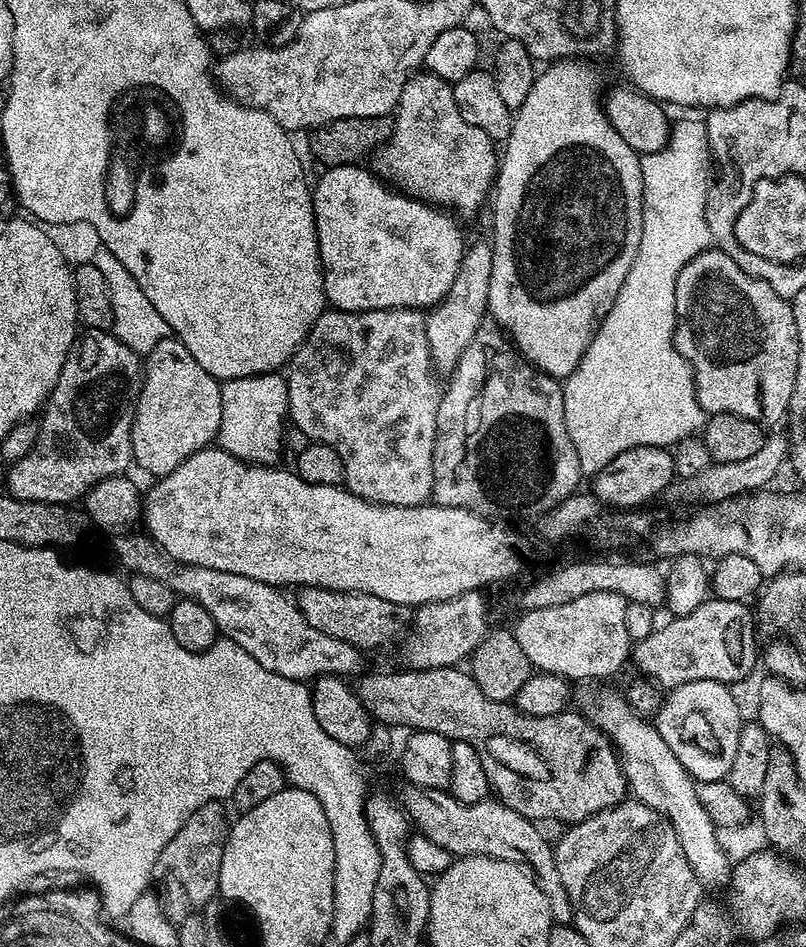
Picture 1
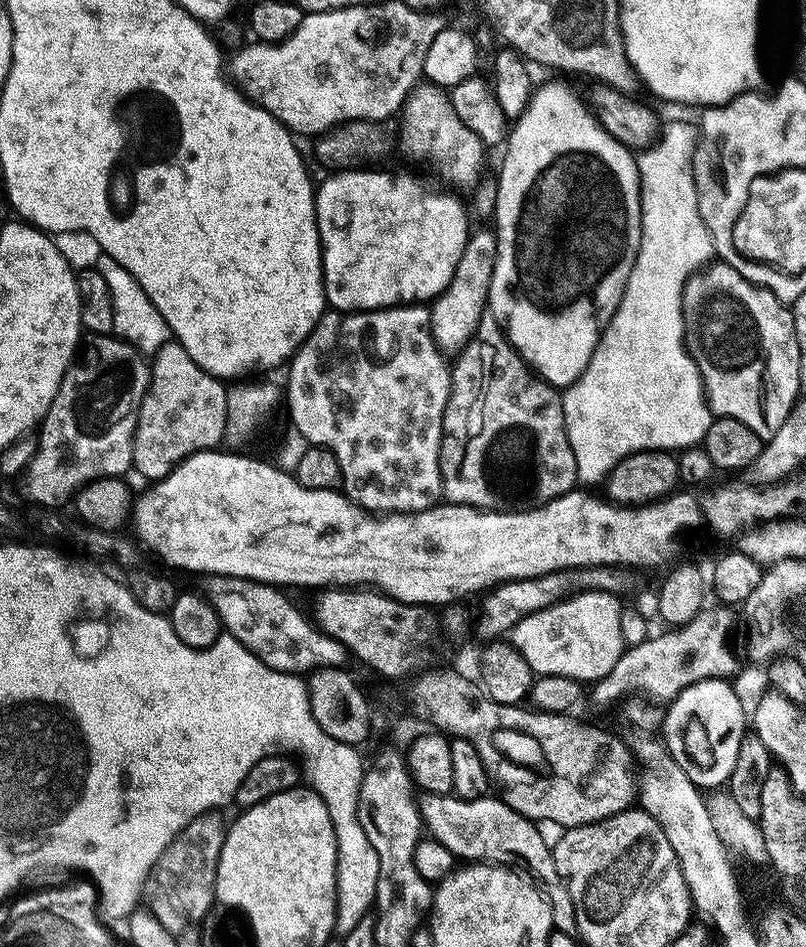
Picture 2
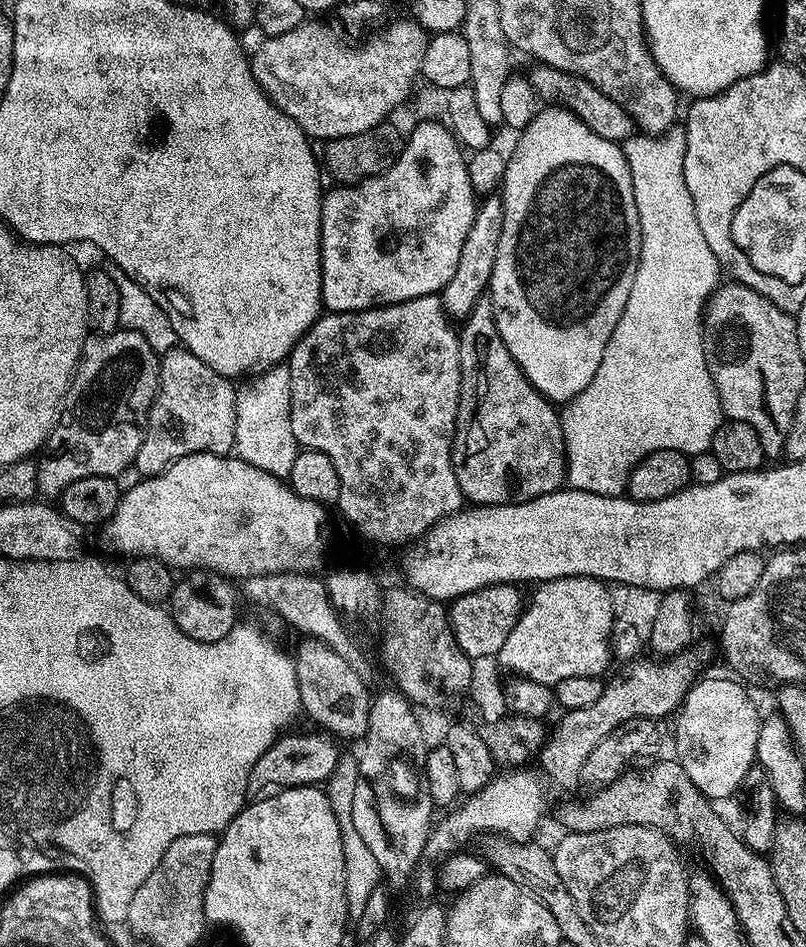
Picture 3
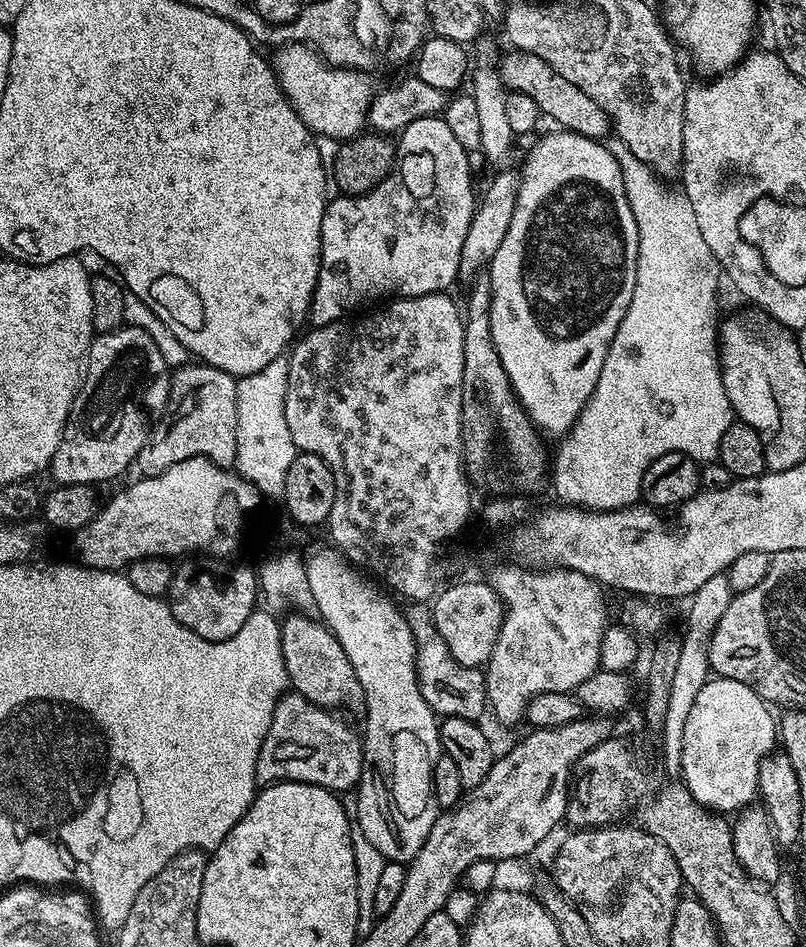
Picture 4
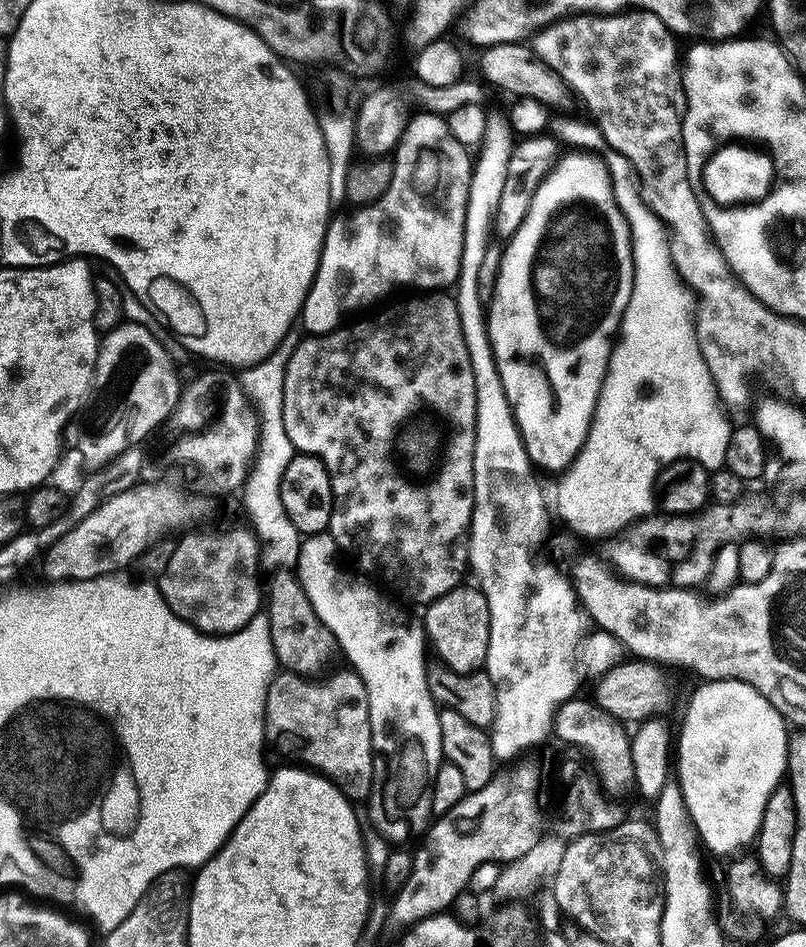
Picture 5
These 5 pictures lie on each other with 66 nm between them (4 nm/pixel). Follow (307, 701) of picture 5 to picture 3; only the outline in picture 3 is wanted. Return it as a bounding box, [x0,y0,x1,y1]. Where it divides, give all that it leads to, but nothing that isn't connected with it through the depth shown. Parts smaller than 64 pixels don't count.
[249,730,342,797]

